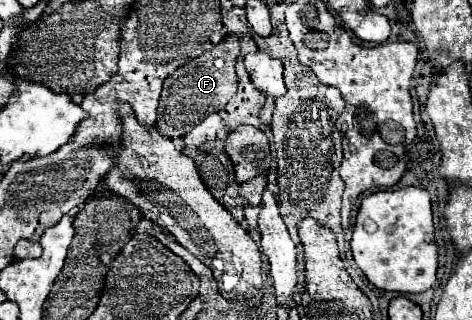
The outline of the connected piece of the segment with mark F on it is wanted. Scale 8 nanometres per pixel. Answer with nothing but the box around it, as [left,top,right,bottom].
[156,34,240,138]

